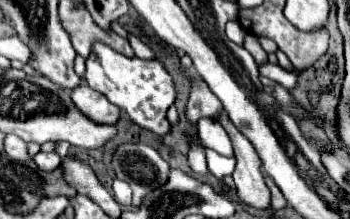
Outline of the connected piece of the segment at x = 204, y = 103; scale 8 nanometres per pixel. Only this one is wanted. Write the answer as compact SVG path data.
M196 81L192 83L192 91L190 91L190 99L186 103L186 121L190 125L196 125L198 119L202 117L218 117L222 115L222 103L218 103L218 97L214 97L210 93L210 89L206 87L204 81Z

